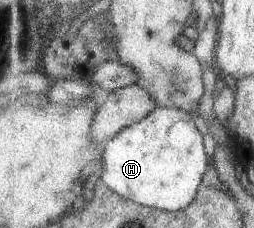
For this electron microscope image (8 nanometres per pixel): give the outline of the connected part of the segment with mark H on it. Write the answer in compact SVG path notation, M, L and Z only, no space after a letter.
M158 105L143 121L123 128L114 138L107 141L105 145L105 157L102 157L103 173L101 181L105 187L110 187L113 191L116 191L119 195L125 197L125 199L134 201L138 204L143 204L166 212L178 212L179 210L185 209L197 199L201 183L203 183L203 177L205 177L207 169L210 168L209 157L207 157L205 143L203 143L203 134L204 133L199 130L197 124L195 125L195 114L179 108L168 108L167 106Z

